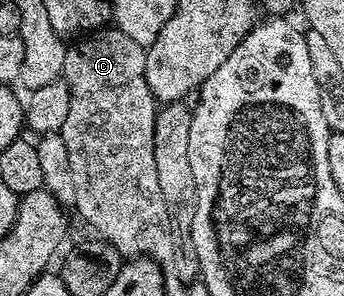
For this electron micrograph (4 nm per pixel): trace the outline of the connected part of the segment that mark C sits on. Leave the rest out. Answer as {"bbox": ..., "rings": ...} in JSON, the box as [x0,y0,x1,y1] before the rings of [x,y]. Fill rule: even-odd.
{"bbox":[61,29,174,265],"rings":[[[99,29],[77,41],[71,42],[64,53],[63,76],[70,90],[68,101],[68,118],[65,119],[61,129],[64,137],[64,145],[68,148],[68,165],[72,168],[72,185],[76,189],[76,201],[73,210],[90,227],[95,227],[97,234],[107,240],[121,253],[123,260],[141,259],[143,257],[154,259],[163,265],[173,264],[174,261],[174,230],[168,213],[168,205],[164,205],[164,193],[160,193],[160,177],[156,173],[156,157],[154,156],[154,117],[156,114],[156,100],[154,94],[148,89],[148,83],[144,77],[144,65],[146,64],[146,48],[136,45],[128,33],[117,29]]]}

